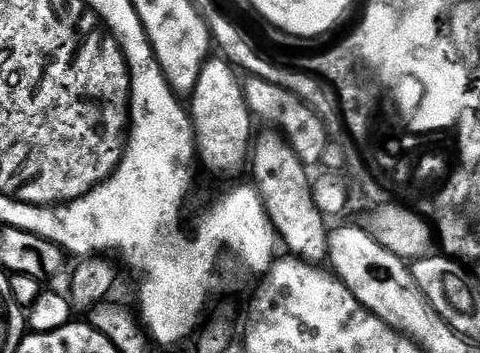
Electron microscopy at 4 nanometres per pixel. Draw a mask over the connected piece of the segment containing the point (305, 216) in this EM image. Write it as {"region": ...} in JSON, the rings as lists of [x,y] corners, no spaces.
{"region":[[[275,134],[270,136],[263,144],[255,143],[252,148],[252,158],[254,154],[254,180],[258,194],[262,198],[263,204],[266,205],[266,214],[270,218],[271,224],[274,226],[275,233],[291,248],[295,257],[301,258],[307,262],[322,262],[330,255],[328,250],[327,221],[324,219],[322,211],[316,206],[314,201],[314,190],[312,187],[312,176],[306,173],[307,165],[294,152],[294,149],[288,143],[286,136]]]}

